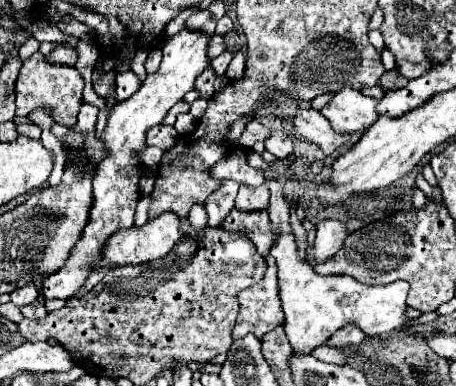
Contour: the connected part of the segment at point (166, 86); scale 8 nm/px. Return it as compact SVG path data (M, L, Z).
M182 30L176 36L166 38L166 42L162 46L164 58L162 58L158 72L146 76L142 86L128 100L108 106L106 100L100 98L92 90L92 72L100 51L92 41L79 41L76 48L78 60L75 68L85 82L84 102L94 104L98 110L108 112L106 128L102 132L102 136L98 138L104 144L104 160L98 164L94 180L92 180L94 202L90 208L88 222L86 222L78 242L74 244L74 248L68 256L68 262L56 274L52 274L44 280L44 296L46 298L64 298L66 300L66 298L72 298L74 294L78 294L82 290L82 286L86 284L88 276L100 268L102 250L104 250L104 244L108 242L108 238L116 230L128 228L134 224L134 210L136 210L136 204L140 198L140 178L142 178L142 168L144 168L144 164L140 160L140 152L148 148L146 132L152 126L162 124L168 110L178 100L182 100L186 92L190 92L194 88L196 76L210 64L210 60L206 58L208 42L210 42L208 36L204 36L200 32L190 32L190 30Z

